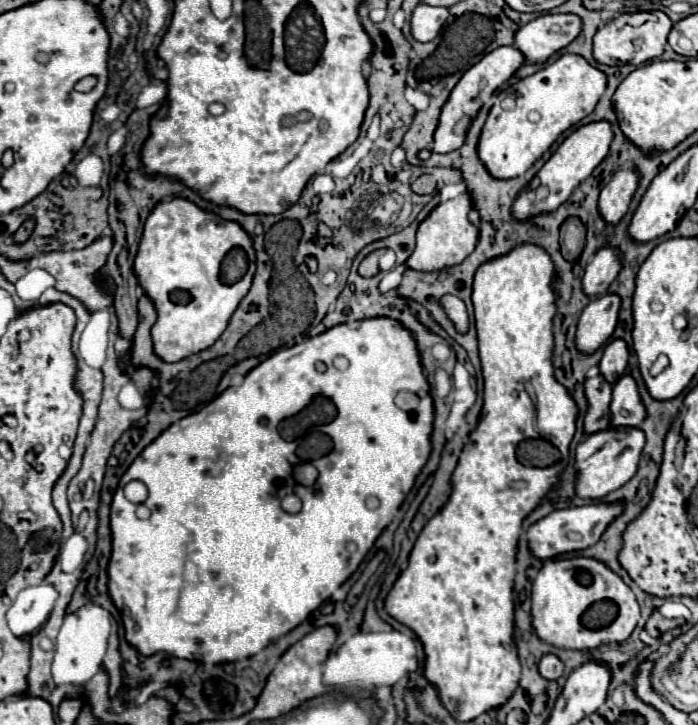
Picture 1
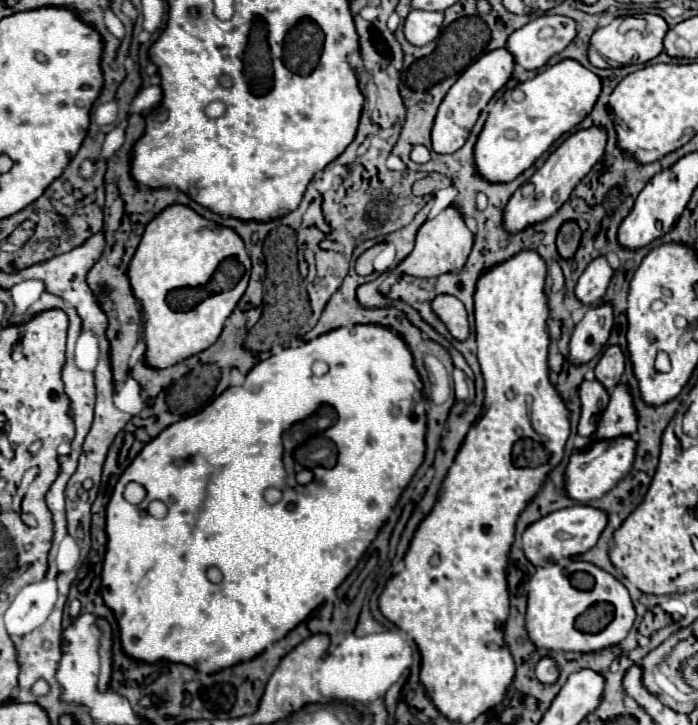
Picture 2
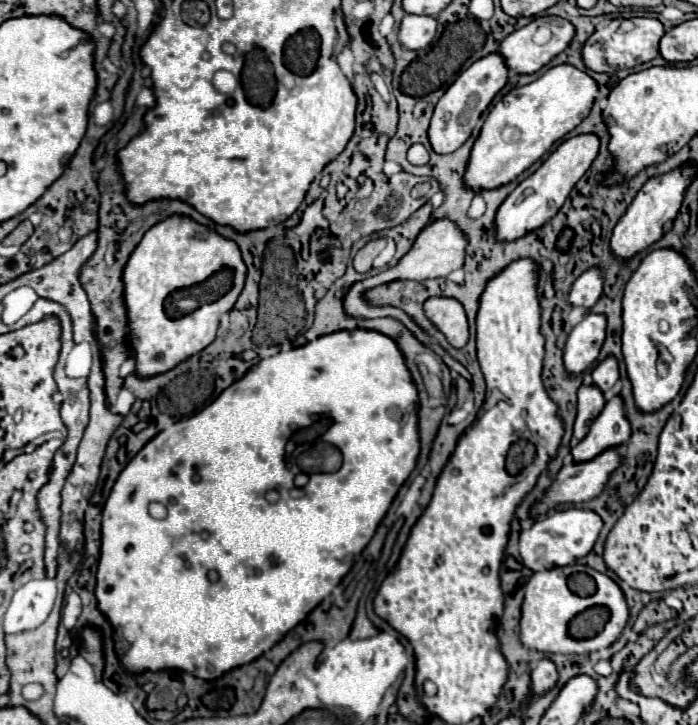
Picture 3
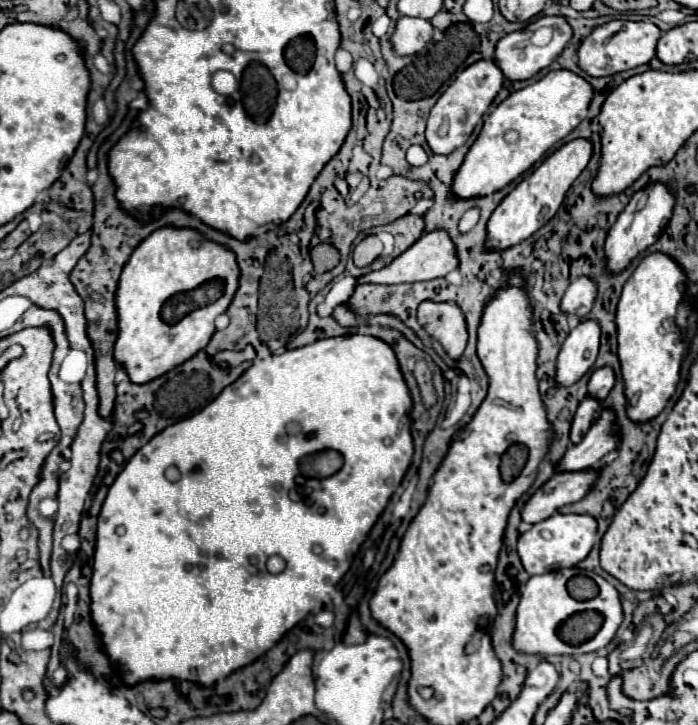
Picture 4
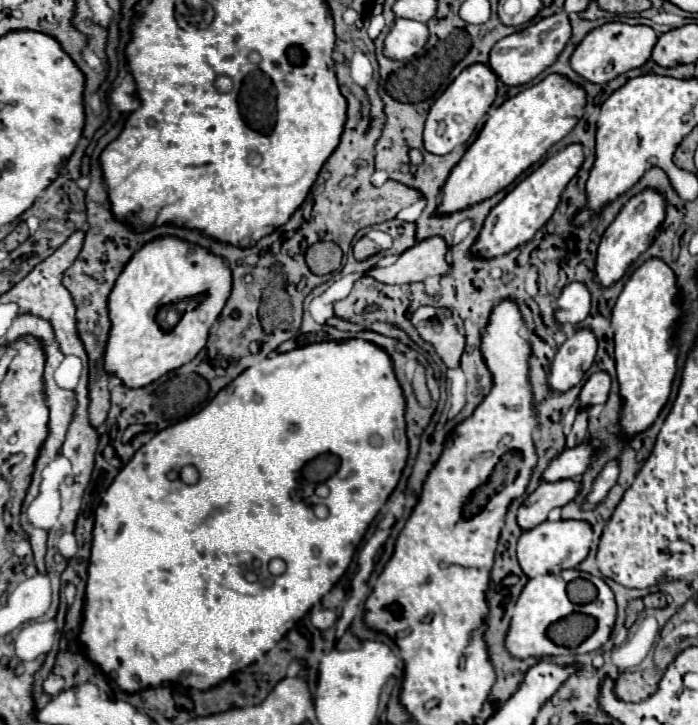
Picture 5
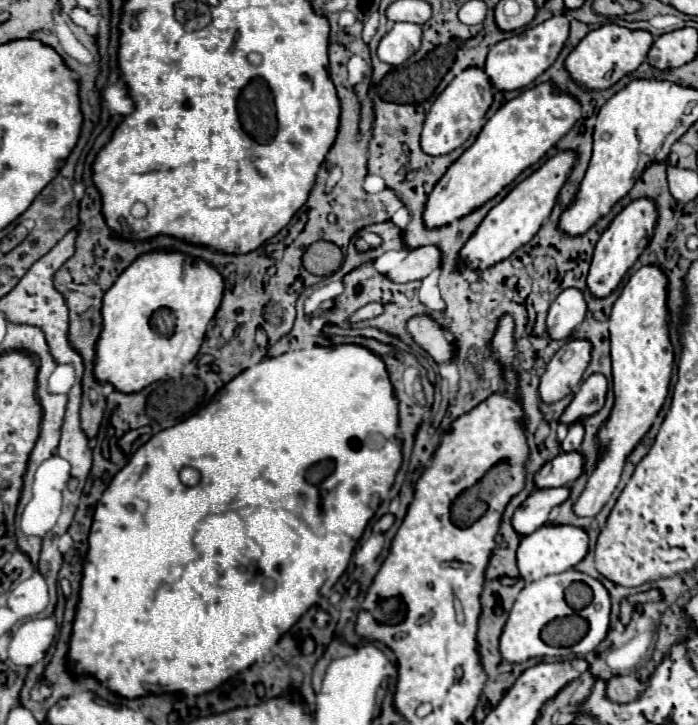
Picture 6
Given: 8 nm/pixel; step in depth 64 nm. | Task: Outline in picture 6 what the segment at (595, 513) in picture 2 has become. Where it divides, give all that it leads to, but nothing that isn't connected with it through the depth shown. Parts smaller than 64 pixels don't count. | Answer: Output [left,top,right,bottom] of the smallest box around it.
[518,524,588,582]

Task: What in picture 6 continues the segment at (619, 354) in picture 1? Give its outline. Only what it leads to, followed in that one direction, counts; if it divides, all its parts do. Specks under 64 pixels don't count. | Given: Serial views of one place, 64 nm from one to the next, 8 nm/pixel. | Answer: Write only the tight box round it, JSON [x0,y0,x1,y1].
[562,374,608,424]

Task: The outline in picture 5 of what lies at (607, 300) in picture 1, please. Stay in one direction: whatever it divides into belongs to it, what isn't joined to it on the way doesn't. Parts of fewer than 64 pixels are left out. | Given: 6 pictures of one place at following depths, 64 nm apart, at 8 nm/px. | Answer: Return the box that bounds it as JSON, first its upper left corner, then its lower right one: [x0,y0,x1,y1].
[548,328,596,392]

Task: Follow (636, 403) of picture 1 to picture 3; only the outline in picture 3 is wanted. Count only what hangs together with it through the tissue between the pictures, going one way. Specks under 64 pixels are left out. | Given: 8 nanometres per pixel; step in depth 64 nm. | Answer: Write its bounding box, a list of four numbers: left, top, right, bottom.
[572,396,632,460]

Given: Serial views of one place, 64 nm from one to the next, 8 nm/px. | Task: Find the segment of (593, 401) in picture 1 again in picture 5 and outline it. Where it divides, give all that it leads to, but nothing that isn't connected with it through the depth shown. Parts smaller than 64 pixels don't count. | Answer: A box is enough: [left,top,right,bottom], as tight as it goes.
[566,408,588,448]

